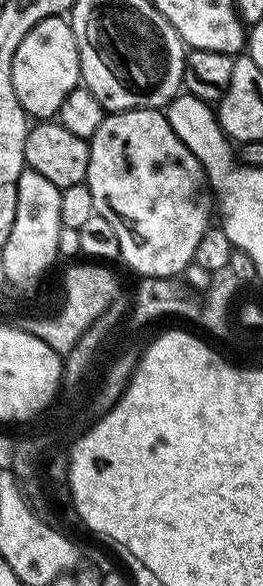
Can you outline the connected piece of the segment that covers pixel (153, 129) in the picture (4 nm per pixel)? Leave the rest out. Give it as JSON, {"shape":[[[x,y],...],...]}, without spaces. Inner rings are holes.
{"shape":[[[129,109],[123,113],[106,115],[99,127],[96,128],[94,136],[89,138],[89,143],[90,158],[84,183],[88,187],[88,191],[92,191],[95,213],[104,215],[104,219],[108,219],[108,223],[116,231],[116,239],[120,239],[121,260],[126,261],[127,267],[135,269],[142,277],[178,277],[185,274],[187,267],[192,264],[196,255],[196,246],[200,243],[200,239],[204,239],[207,229],[212,225],[212,221],[210,221],[212,190],[207,182],[206,172],[202,170],[202,162],[196,159],[196,155],[192,155],[192,151],[188,151],[188,147],[184,147],[184,143],[176,135],[176,131],[172,131],[165,112],[156,109]]]}

